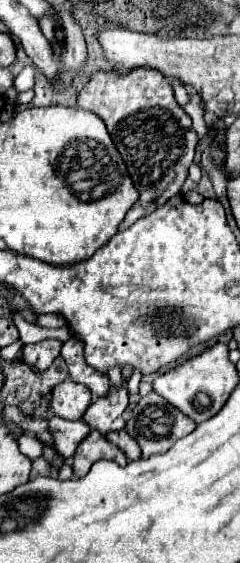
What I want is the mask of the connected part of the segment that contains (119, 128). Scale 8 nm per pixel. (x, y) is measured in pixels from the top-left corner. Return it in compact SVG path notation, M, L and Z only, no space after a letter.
M134 67L128 75L120 75L120 71L96 69L78 95L78 107L96 113L106 123L108 133L126 163L128 175L140 191L136 205L132 205L118 231L128 229L140 217L150 215L170 197L180 193L188 167L194 161L198 135L192 129L190 117L176 103L170 81L160 71Z

